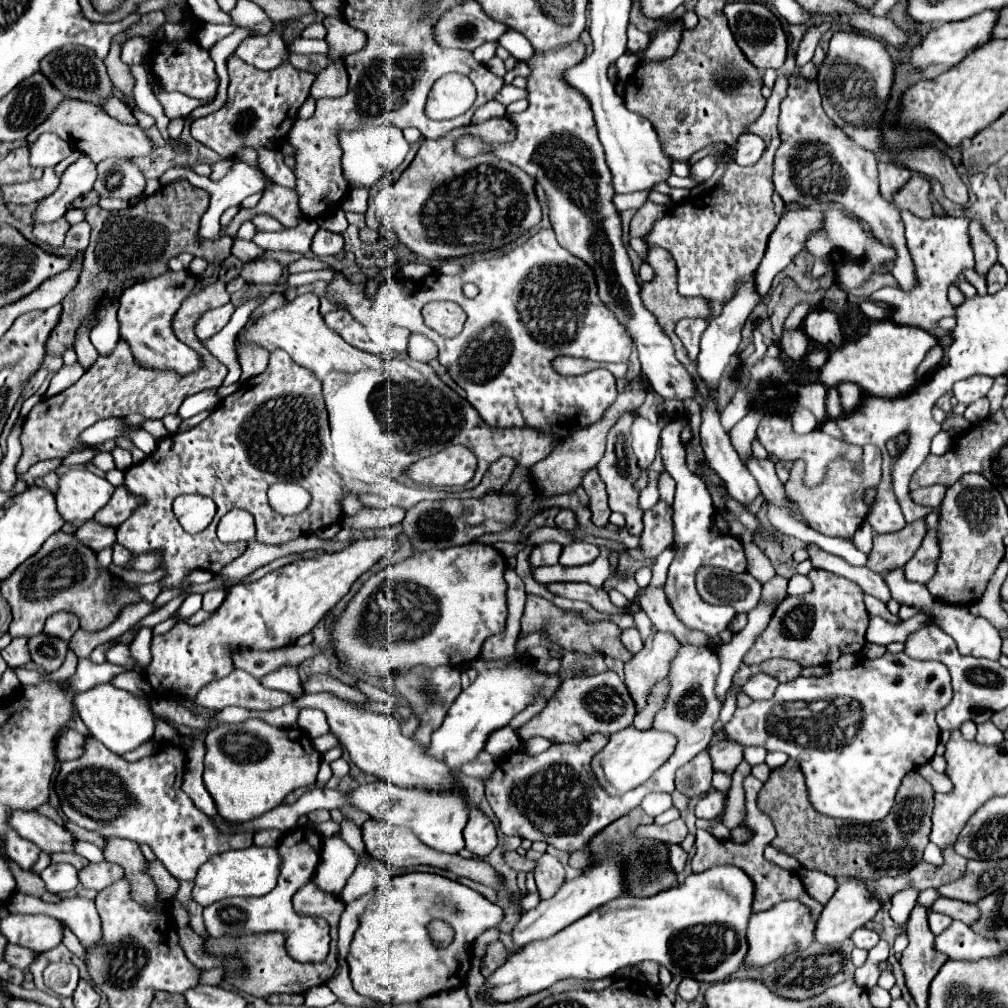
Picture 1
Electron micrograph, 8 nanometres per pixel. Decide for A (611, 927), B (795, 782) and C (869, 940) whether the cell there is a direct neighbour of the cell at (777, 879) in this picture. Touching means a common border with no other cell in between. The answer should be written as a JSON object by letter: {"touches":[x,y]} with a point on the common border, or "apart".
{"A":{"touches":[740,869]},"B":{"touches":[766,814]},"C":"apart"}

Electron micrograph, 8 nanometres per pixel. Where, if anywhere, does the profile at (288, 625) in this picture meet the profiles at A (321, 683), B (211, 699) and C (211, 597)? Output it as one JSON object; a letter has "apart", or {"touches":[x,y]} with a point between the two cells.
{"A":"apart","B":{"touches":[210,682]},"C":{"touches":[222,602]}}

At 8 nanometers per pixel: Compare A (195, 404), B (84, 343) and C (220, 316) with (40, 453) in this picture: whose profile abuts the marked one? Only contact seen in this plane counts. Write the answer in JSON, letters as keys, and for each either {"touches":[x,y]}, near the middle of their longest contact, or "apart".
{"A":{"touches":[195,393]},"B":{"touches":[94,362]},"C":{"touches":[201,316]}}

